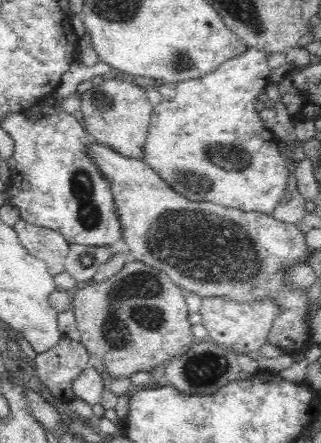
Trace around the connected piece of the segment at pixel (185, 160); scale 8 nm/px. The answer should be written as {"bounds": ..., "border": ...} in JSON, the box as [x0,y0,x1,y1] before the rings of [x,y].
{"bounds":[144,47,288,214],"border":[[[248,47],[242,55],[228,59],[222,65],[219,65],[212,73],[199,77],[198,79],[188,79],[188,81],[180,81],[175,84],[176,95],[172,99],[162,100],[159,105],[153,107],[151,122],[148,128],[147,138],[144,143],[144,159],[154,171],[158,172],[162,179],[172,187],[176,193],[196,202],[212,202],[224,207],[236,208],[249,212],[260,211],[262,213],[271,214],[272,210],[280,205],[280,200],[285,198],[284,190],[286,189],[288,179],[288,168],[286,168],[286,160],[280,155],[279,140],[274,135],[272,129],[264,126],[260,120],[260,114],[256,111],[258,103],[258,95],[263,93],[269,85],[267,76],[270,73],[270,68],[267,63],[268,54]]]}

